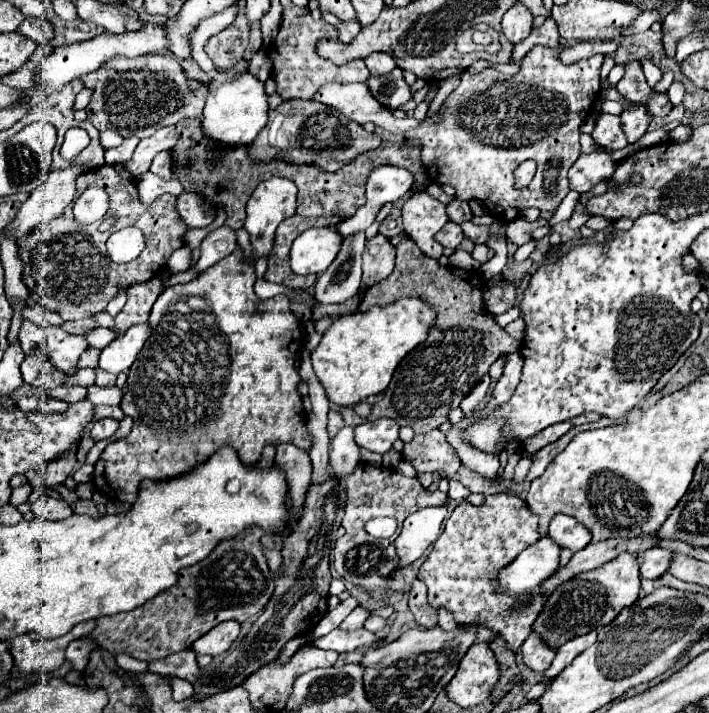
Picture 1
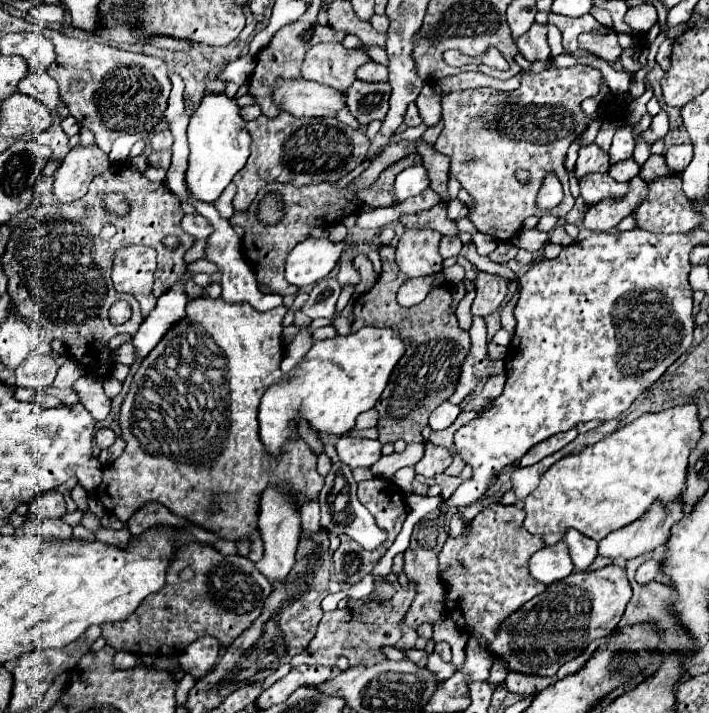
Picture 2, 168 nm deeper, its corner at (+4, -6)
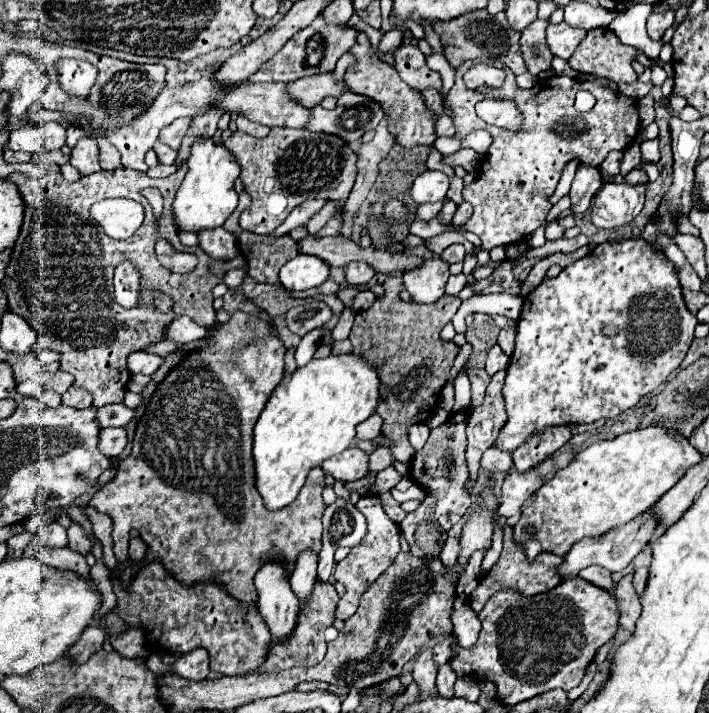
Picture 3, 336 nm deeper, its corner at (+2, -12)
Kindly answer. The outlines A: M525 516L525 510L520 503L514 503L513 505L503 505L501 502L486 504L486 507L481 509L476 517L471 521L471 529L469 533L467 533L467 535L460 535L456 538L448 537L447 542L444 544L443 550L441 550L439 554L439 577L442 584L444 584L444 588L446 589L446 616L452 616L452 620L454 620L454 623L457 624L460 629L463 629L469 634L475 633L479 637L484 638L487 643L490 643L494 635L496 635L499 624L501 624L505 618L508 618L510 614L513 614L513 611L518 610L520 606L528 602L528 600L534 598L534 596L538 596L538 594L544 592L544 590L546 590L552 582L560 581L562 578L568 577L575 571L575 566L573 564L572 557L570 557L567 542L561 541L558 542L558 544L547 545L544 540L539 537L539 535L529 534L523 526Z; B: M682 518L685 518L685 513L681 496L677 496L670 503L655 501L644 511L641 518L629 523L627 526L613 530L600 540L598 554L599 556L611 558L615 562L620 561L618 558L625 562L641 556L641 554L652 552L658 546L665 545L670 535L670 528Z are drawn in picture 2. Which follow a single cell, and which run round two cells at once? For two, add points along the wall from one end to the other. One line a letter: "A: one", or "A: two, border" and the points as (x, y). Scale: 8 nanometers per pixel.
A: two, border (547, 545), (538, 549), (528, 560), (529, 573), (547, 587)
B: one

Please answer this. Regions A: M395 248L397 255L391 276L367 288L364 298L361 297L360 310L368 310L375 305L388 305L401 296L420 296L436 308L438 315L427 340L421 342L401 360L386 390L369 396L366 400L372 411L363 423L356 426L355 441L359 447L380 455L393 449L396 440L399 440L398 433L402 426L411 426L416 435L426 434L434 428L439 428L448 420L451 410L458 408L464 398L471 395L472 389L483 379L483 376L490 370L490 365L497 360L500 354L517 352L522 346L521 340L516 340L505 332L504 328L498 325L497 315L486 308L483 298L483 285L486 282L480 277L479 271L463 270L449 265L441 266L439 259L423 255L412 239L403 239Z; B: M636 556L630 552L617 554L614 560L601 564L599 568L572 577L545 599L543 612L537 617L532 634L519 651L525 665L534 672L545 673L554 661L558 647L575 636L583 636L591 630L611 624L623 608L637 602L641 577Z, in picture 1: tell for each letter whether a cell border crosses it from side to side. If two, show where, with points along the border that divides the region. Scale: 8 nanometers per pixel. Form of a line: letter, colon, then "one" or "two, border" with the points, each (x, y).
A: two, border (366, 420), (372, 421), (383, 416), (392, 417), (400, 427)
B: two, border (532, 631), (535, 631), (551, 647), (556, 649)

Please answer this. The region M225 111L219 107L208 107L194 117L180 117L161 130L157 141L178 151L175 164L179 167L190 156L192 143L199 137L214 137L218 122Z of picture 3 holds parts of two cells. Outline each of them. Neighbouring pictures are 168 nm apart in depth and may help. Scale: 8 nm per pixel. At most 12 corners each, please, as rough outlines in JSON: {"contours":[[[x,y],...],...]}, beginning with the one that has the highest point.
{"contours":[[[208,107],[191,117],[178,159],[179,167],[190,156],[199,137],[214,137],[225,111]],[[191,117],[177,118],[157,141],[179,150]]]}

